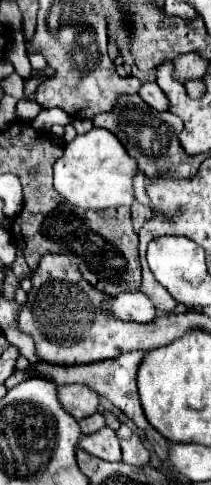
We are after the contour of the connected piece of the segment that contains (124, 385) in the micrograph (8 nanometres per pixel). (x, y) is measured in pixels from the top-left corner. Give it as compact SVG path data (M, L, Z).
M126 352L122 354L120 358L112 358L112 360L100 360L100 362L92 362L92 364L80 364L80 366L52 366L52 364L46 364L46 362L36 362L36 364L30 364L26 368L26 372L38 376L38 378L44 378L44 380L52 380L54 384L62 386L62 384L86 384L90 388L94 388L98 394L106 396L114 406L118 406L120 410L124 410L126 416L130 416L134 420L134 424L138 428L142 428L150 440L150 444L154 446L156 454L162 458L168 450L168 440L164 440L146 420L144 412L142 412L142 406L140 406L140 400L138 400L138 390L136 390L136 370L138 370L138 364L142 360L144 352Z

